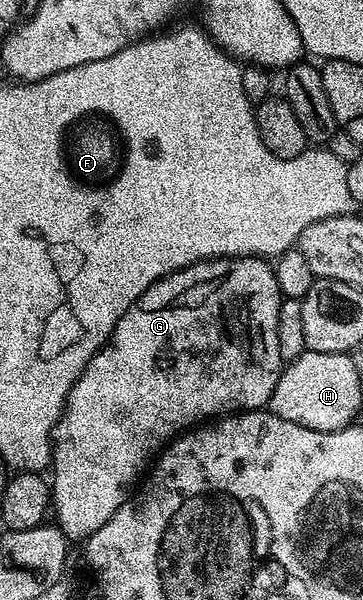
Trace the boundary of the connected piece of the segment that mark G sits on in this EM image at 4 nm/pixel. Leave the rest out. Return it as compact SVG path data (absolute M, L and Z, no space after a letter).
M220 256L209 260L198 260L196 264L190 264L187 268L163 276L157 283L151 284L149 290L141 294L141 298L131 303L127 313L117 322L111 339L99 349L99 353L87 363L85 370L75 379L71 393L67 395L63 415L60 416L59 423L55 425L53 433L55 477L50 477L49 483L53 501L53 516L59 519L56 520L57 526L68 541L83 542L94 532L101 530L101 526L105 526L105 522L109 522L109 518L113 518L115 511L126 502L128 496L132 495L133 489L140 483L145 469L152 463L156 453L172 438L212 418L222 418L228 414L241 412L254 412L270 405L271 395L279 381L279 374L285 367L285 362L281 358L281 350L277 350L277 314L280 303L281 297L275 269L262 256Z

